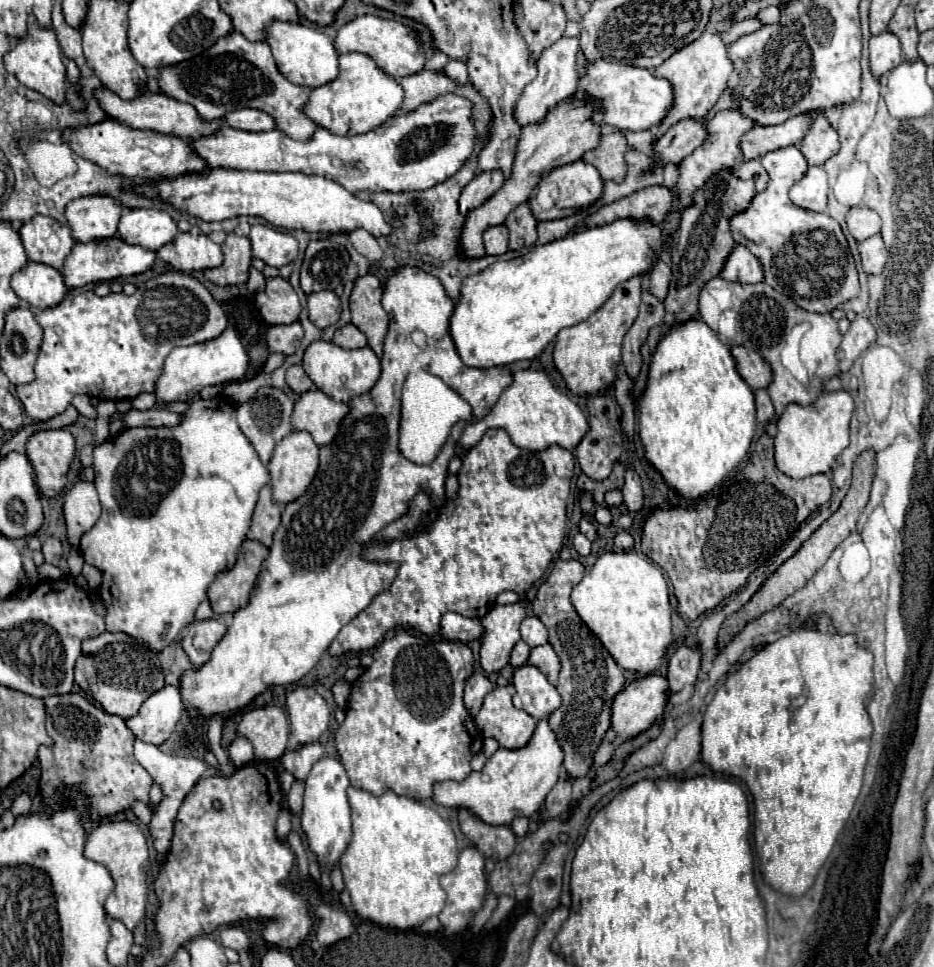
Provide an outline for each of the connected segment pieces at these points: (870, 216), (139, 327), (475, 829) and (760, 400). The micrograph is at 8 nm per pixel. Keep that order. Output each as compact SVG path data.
M853 207L847 213L847 227L849 233L857 239L857 241L865 241L873 235L879 233L881 229L881 217L865 207Z
M167 271L151 277L133 295L111 293L107 297L97 297L93 291L73 293L67 295L59 305L37 313L35 319L43 329L43 343L35 363L35 379L15 387L27 415L35 421L49 421L55 415L61 415L75 395L117 401L131 399L141 391L151 393L163 361L173 347L217 339L229 325L221 305L213 299L209 289L193 275L181 271Z
M459 809L459 825L461 831L475 843L475 847L485 857L497 857L493 861L507 859L515 849L515 833L511 831L511 827L487 825L471 809Z
M757 389L755 391L755 405L757 405L757 419L761 423L769 423L775 415L775 409L773 409L773 403L771 403L771 397L765 389Z

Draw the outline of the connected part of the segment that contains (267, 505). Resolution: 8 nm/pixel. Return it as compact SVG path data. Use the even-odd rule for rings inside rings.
M263 487L259 491L259 501L251 519L251 529L247 533L247 539L261 541L265 547L271 547L273 531L281 523L281 507L273 503L271 499L271 487Z

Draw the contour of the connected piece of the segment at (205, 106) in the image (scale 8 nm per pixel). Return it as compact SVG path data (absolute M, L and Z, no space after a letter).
M237 31L229 33L227 37L219 37L207 51L189 61L175 63L173 67L159 67L157 83L167 97L193 105L199 117L205 121L225 117L235 109L253 107L269 113L275 119L277 129L291 139L307 141L317 129L317 125L301 113L311 89L287 81L277 71L271 49L265 41L247 41Z

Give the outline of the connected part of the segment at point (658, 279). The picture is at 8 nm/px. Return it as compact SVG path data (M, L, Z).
M657 257L653 261L651 271L649 271L649 293L655 295L657 299L665 299L667 287L669 287L669 279L671 279L669 265L661 257Z

